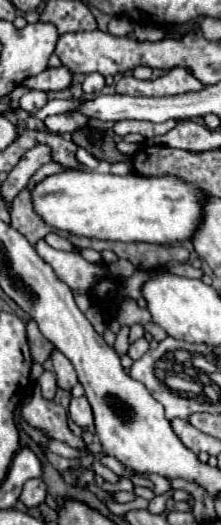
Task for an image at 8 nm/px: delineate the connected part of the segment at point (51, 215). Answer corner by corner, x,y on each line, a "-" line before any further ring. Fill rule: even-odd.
77,169
49,175
29,191
33,211
53,229
77,237
145,243
189,241
201,221
201,201
205,197
197,185
189,185
169,175
145,177
131,173
119,177
113,173
101,175

